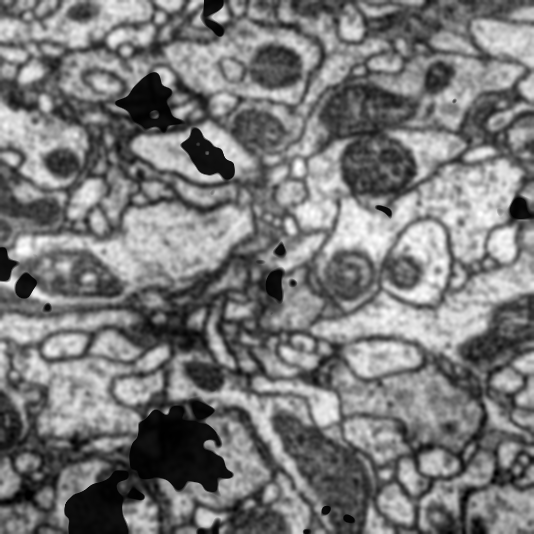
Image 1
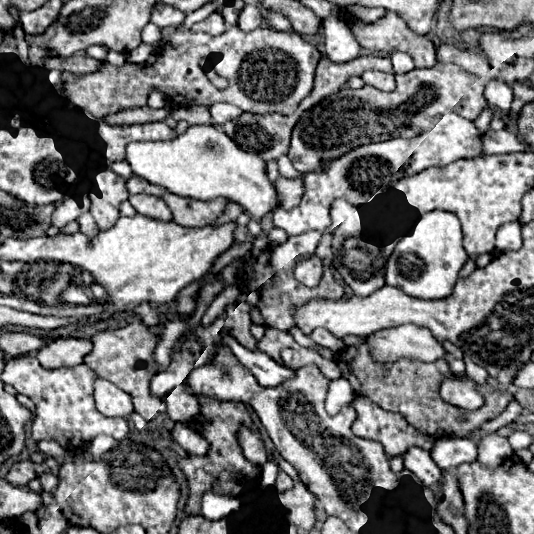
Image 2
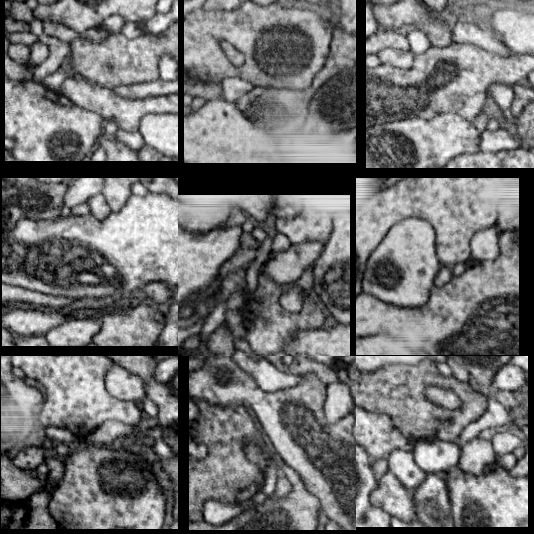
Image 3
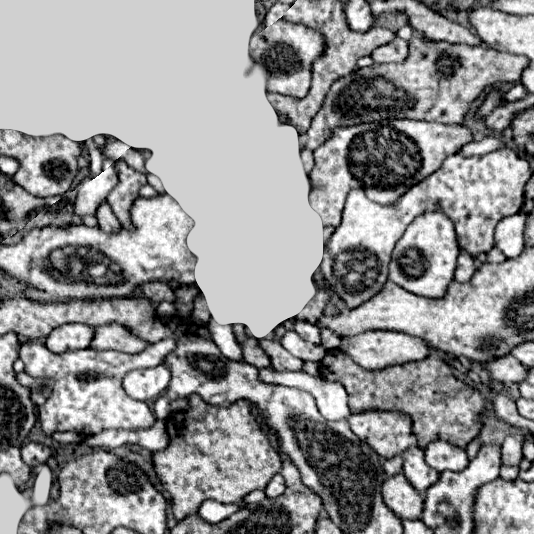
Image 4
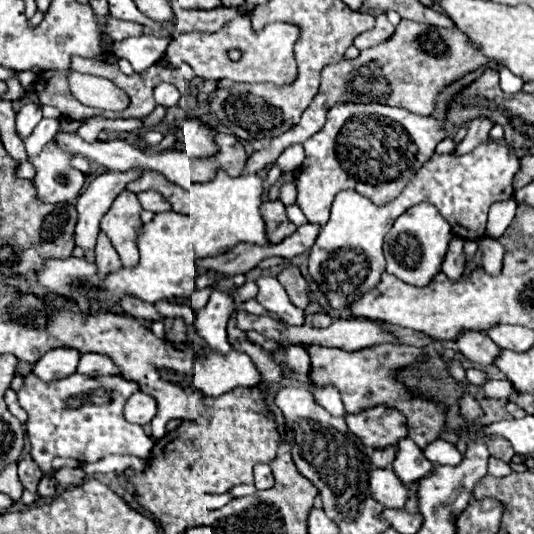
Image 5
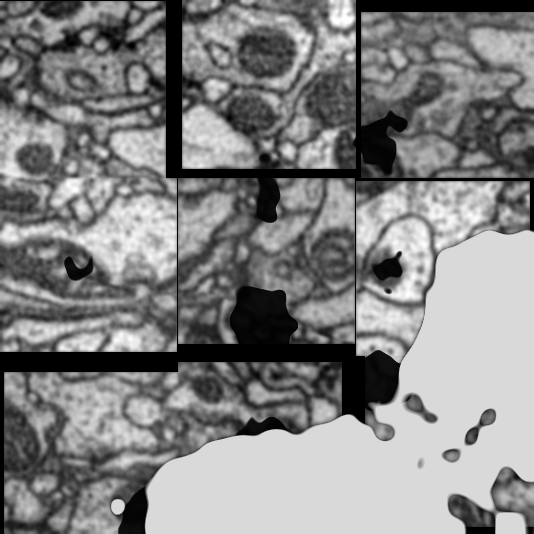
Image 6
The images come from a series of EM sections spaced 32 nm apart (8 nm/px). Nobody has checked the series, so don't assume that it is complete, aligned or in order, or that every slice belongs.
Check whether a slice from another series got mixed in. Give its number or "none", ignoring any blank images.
none

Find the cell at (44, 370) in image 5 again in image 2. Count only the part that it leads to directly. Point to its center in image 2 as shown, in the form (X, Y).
(62, 353)

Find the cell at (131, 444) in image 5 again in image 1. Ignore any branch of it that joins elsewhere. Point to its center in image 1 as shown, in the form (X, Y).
(80, 406)

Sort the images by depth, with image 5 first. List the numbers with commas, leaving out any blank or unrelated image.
5, 4, 1, 6, 3, 2

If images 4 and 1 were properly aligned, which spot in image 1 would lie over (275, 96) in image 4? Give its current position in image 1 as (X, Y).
(268, 104)

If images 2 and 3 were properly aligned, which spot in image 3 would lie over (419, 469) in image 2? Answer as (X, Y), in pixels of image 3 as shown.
(403, 472)

